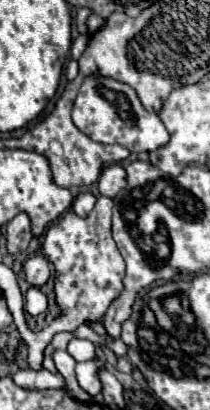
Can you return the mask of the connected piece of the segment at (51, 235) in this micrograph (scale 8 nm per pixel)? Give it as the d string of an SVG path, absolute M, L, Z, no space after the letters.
M100 195L94 209L86 215L80 217L74 211L66 211L56 223L52 223L46 233L44 233L44 255L50 259L50 263L54 265L54 293L56 293L56 305L60 307L60 315L48 325L48 337L34 337L32 331L26 331L26 335L20 335L24 339L24 343L28 345L28 367L30 369L43 369L43 352L44 347L50 343L50 339L54 337L54 333L58 331L76 331L84 321L94 321L96 329L100 329L98 317L106 313L106 309L110 307L110 303L114 299L120 297L120 291L124 289L122 279L126 275L126 265L124 259L112 239L112 229L110 229L110 215L112 215L112 199Z

